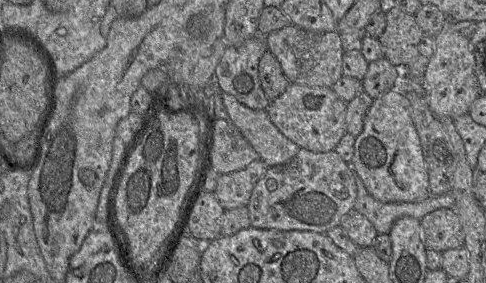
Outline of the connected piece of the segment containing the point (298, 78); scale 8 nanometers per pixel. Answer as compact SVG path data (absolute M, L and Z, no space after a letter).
M291 23L265 36L265 43L290 84L331 88L343 76L343 48L338 31L311 32Z

